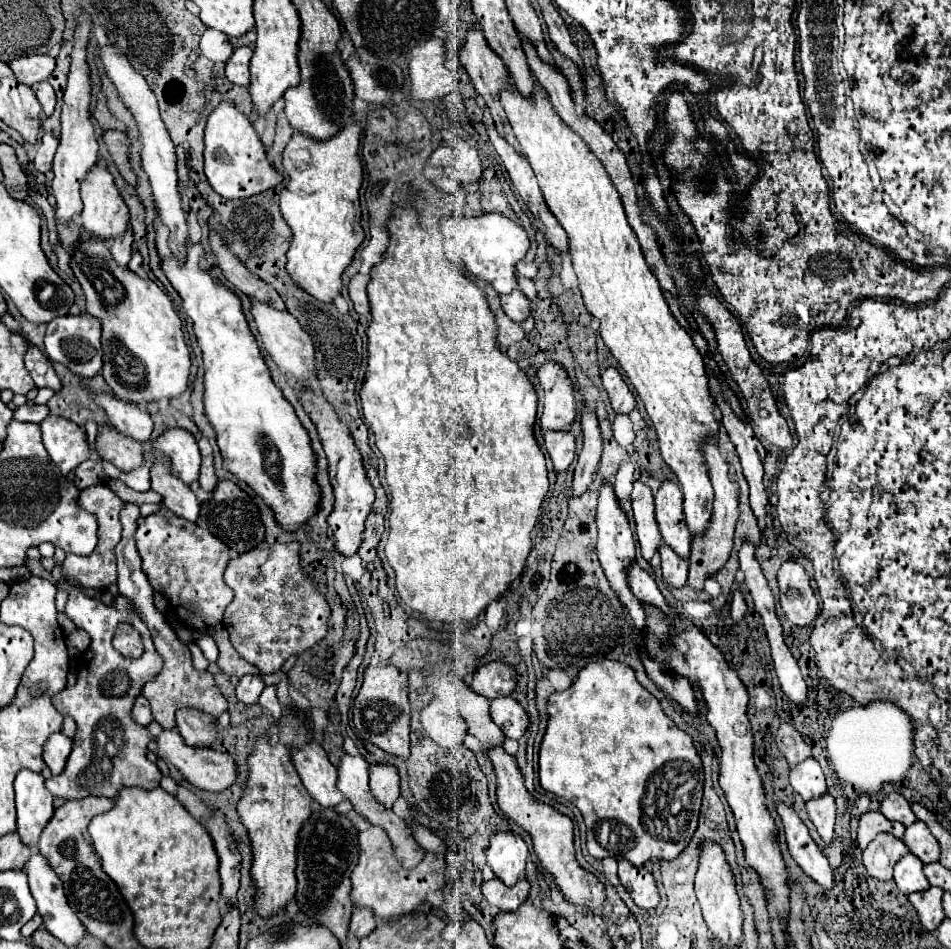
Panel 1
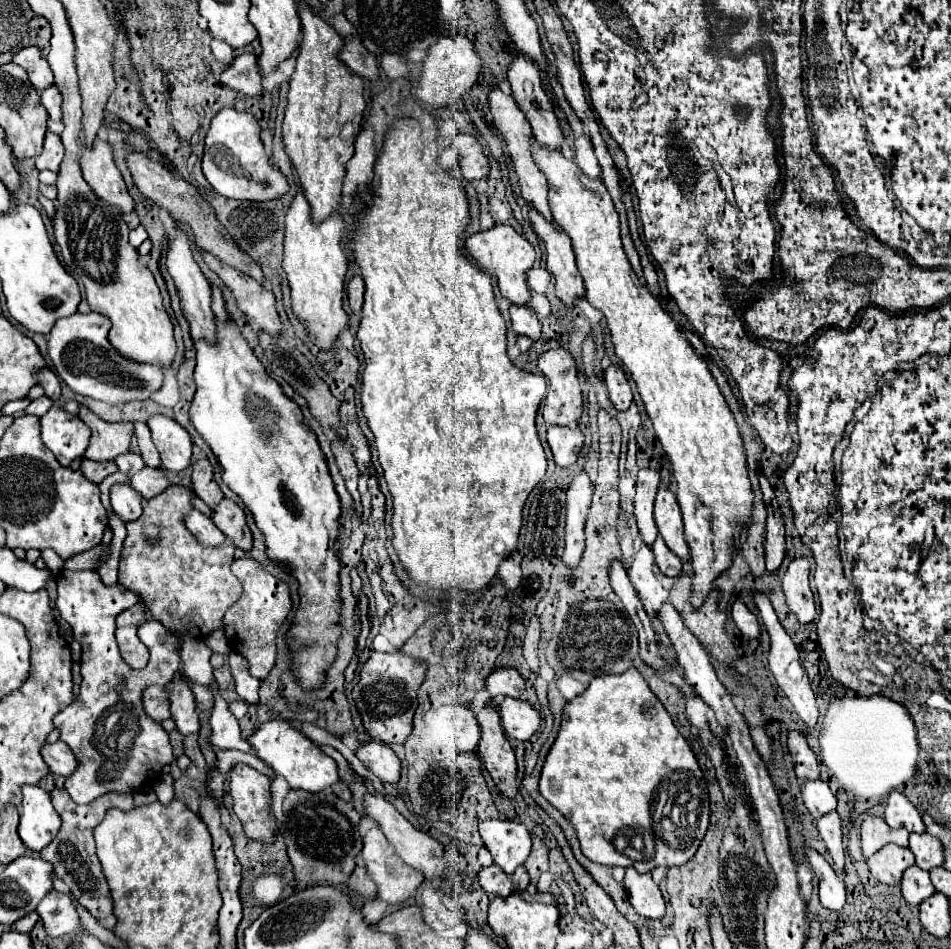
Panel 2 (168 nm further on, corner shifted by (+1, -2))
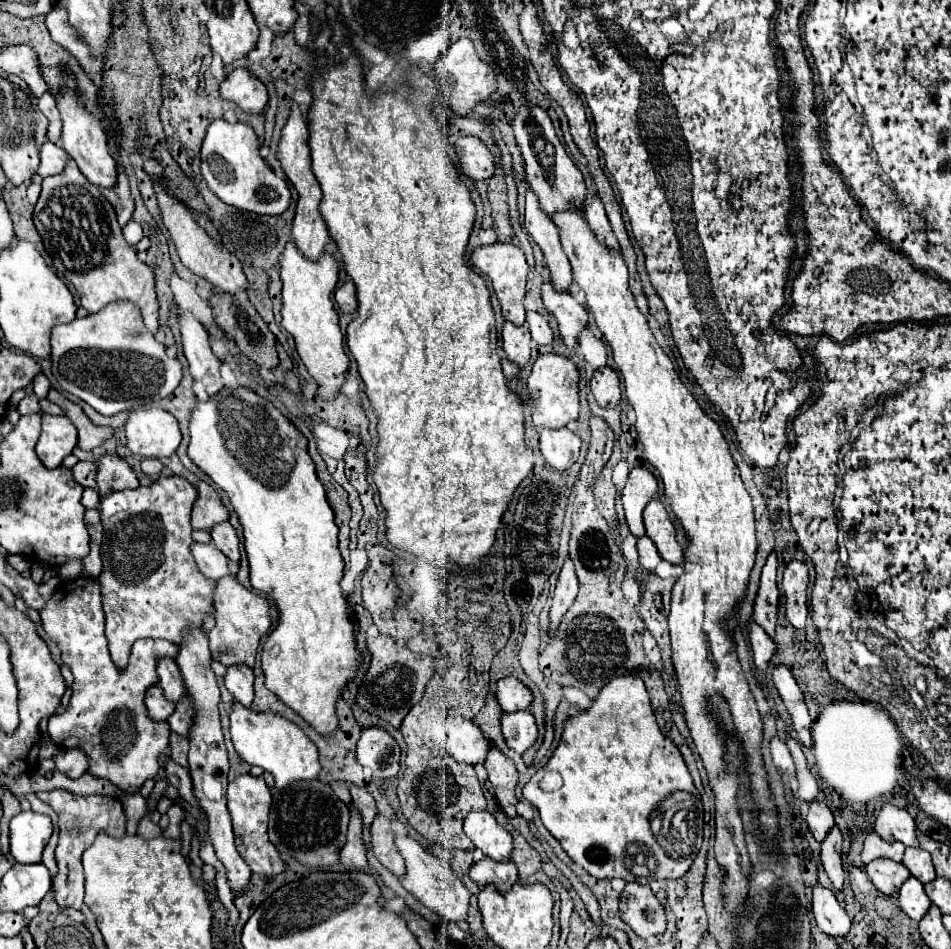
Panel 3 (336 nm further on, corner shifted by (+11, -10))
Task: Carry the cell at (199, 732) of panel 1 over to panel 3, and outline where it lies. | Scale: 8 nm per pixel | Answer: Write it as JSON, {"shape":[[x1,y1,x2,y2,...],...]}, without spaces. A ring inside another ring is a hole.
{"shape":[[160,658,158,676,160,676,160,686,166,692,166,698,172,702,178,702,184,696,186,688,184,688,182,674,180,674,180,668,176,666,176,662,172,658]]}

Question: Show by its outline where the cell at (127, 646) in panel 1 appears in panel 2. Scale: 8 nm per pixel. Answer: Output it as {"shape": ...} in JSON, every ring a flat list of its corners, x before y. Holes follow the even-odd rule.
{"shape":[[168,486,156,498,142,502,142,516,126,524,128,536,122,548,118,580,128,590,140,594,144,606,134,606,118,614,116,642,124,662,132,668,144,668,149,660,148,649,136,636,136,628,144,618,162,622,170,632,206,638,214,630,222,630,226,610,242,594,242,584,230,572,236,548,230,542,222,546,200,546,190,530,184,528,182,518,192,508,190,496,188,488]]}

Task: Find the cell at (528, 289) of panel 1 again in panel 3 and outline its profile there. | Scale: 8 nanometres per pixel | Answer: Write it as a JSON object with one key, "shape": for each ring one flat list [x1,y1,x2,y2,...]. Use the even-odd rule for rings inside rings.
{"shape":[[528,312,528,318,526,318,528,326,530,326,530,334,532,334,532,342,538,344,538,346,546,346,552,342,552,330,548,326,548,320,538,314,538,312]]}

